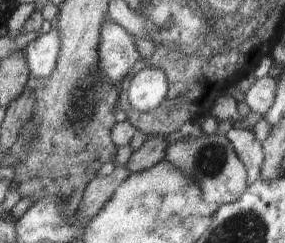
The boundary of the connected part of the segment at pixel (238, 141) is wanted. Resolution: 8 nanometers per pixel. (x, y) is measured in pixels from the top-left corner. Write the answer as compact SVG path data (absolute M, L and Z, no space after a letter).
M232 127L224 135L234 147L237 157L245 165L247 171L246 183L250 186L261 177L263 149L261 142L255 137L253 130Z

